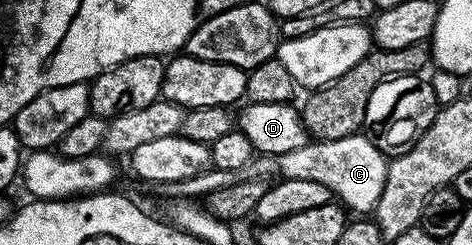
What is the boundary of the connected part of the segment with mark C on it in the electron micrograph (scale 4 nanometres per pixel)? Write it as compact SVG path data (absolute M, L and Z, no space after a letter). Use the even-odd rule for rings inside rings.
M358 132L346 139L330 139L329 141L312 139L307 145L298 147L295 151L286 151L286 155L273 157L260 155L238 171L222 171L209 167L203 173L190 175L190 179L165 181L162 189L168 199L206 199L210 191L219 191L220 188L230 187L230 183L239 181L261 179L299 181L326 187L337 202L343 203L349 210L352 208L356 212L353 214L368 215L375 210L378 199L382 195L382 187L386 187L388 162L389 158L382 151L378 151L374 143L370 143L367 135Z

